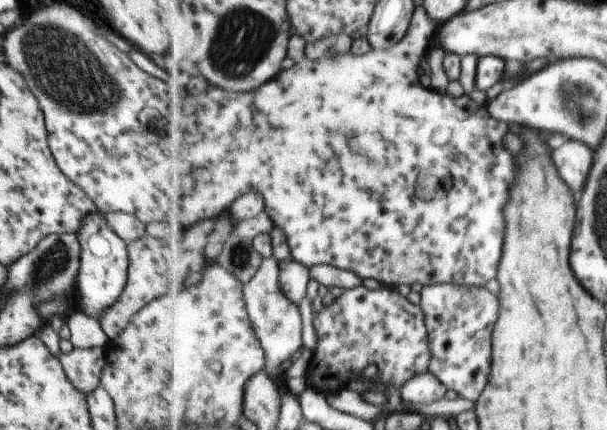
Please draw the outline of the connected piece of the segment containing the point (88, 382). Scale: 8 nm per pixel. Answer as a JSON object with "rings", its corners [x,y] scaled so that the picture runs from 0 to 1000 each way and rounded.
{"rings":[[[170,807],[120,809],[110,821],[94,821],[94,835],[114,891],[137,919],[165,898],[165,870],[173,851]]]}

